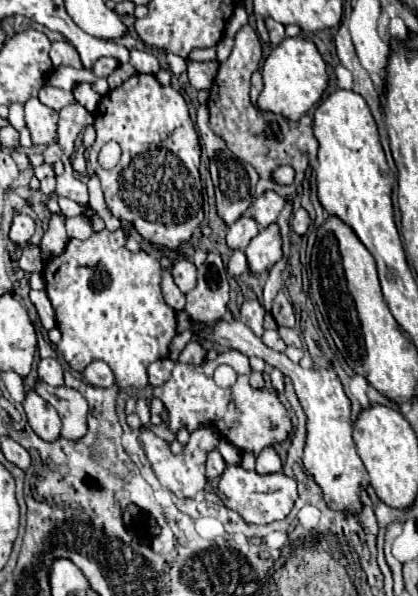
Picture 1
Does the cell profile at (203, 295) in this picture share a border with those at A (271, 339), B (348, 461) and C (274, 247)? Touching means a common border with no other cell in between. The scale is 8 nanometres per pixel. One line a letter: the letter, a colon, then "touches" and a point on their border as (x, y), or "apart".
A: apart
B: touches (215, 323)
C: apart

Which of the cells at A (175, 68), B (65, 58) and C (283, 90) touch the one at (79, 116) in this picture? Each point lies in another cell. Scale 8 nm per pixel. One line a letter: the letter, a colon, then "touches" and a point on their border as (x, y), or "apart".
A: apart
B: apart
C: apart

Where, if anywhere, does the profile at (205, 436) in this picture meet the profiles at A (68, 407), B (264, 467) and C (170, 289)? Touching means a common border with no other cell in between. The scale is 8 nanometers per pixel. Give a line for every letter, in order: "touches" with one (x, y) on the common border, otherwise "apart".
A: apart
B: apart
C: apart

